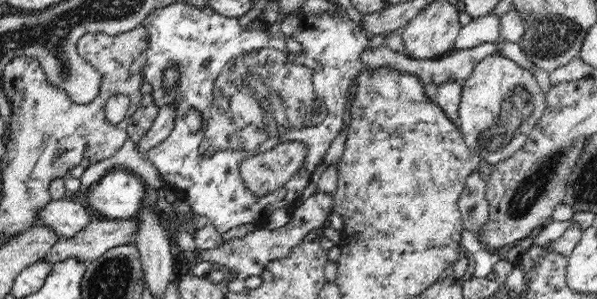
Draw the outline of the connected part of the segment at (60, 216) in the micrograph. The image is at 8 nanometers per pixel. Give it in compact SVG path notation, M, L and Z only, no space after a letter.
M51 199L39 209L33 227L47 227L55 232L55 235L59 235L59 238L73 238L87 226L87 223L93 222L96 218L96 214L81 203Z

